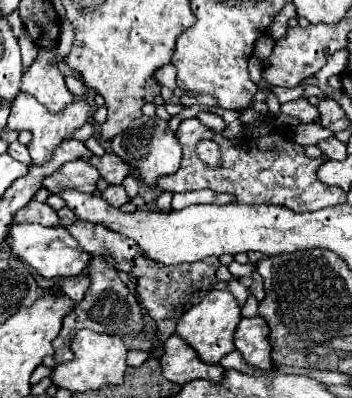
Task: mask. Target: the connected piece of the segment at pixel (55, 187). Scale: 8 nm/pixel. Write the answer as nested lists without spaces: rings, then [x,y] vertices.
[[[78,159],[78,161],[66,163],[58,173],[52,173],[42,183],[52,193],[60,193],[66,187],[82,189],[84,193],[94,193],[98,179],[100,179],[100,171],[92,167],[88,161]]]

